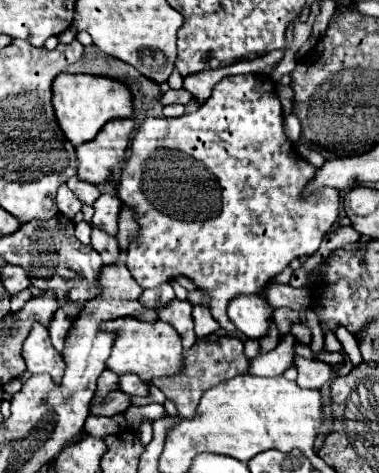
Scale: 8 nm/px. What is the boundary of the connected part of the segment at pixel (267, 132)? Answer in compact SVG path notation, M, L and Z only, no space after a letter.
M245 73L245 75L227 75L223 77L215 87L213 87L213 95L207 99L207 103L203 107L199 107L193 113L187 113L179 119L165 119L165 117L147 117L143 121L143 125L137 129L133 141L131 141L131 155L125 163L125 167L121 169L121 179L119 179L119 187L117 187L117 197L121 199L121 203L129 205L133 215L137 215L137 223L139 223L139 237L135 241L129 243L127 247L127 269L131 271L133 279L143 287L143 289L153 289L165 281L171 281L177 275L185 275L187 279L191 279L199 291L205 291L209 295L209 309L211 315L217 319L217 323L229 333L233 335L237 331L237 327L231 323L229 315L227 315L227 305L233 297L239 295L257 295L263 291L263 287L275 277L279 275L293 259L301 257L301 255L313 255L321 241L323 235L327 231L331 231L331 227L335 225L335 221L341 215L341 205L339 205L339 191L333 187L321 187L315 193L303 197L303 191L307 187L307 183L315 177L317 167L311 165L309 161L305 161L295 145L287 139L285 129L283 129L283 109L281 109L281 101L277 97L275 91L275 83L267 77L267 75L257 75L257 73Z

